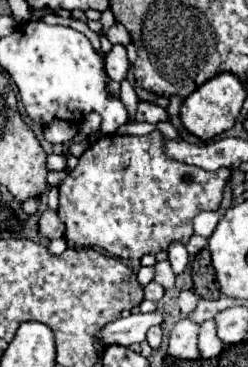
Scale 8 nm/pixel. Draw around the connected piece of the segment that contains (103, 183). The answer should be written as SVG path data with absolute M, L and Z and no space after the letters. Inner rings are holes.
M160 130L148 136L100 136L80 156L78 166L60 184L58 216L66 224L66 240L84 248L98 248L114 258L140 260L144 254L166 250L172 242L188 242L194 234L192 220L204 210L218 210L230 170L206 172L202 168L172 160L164 152L164 134Z

